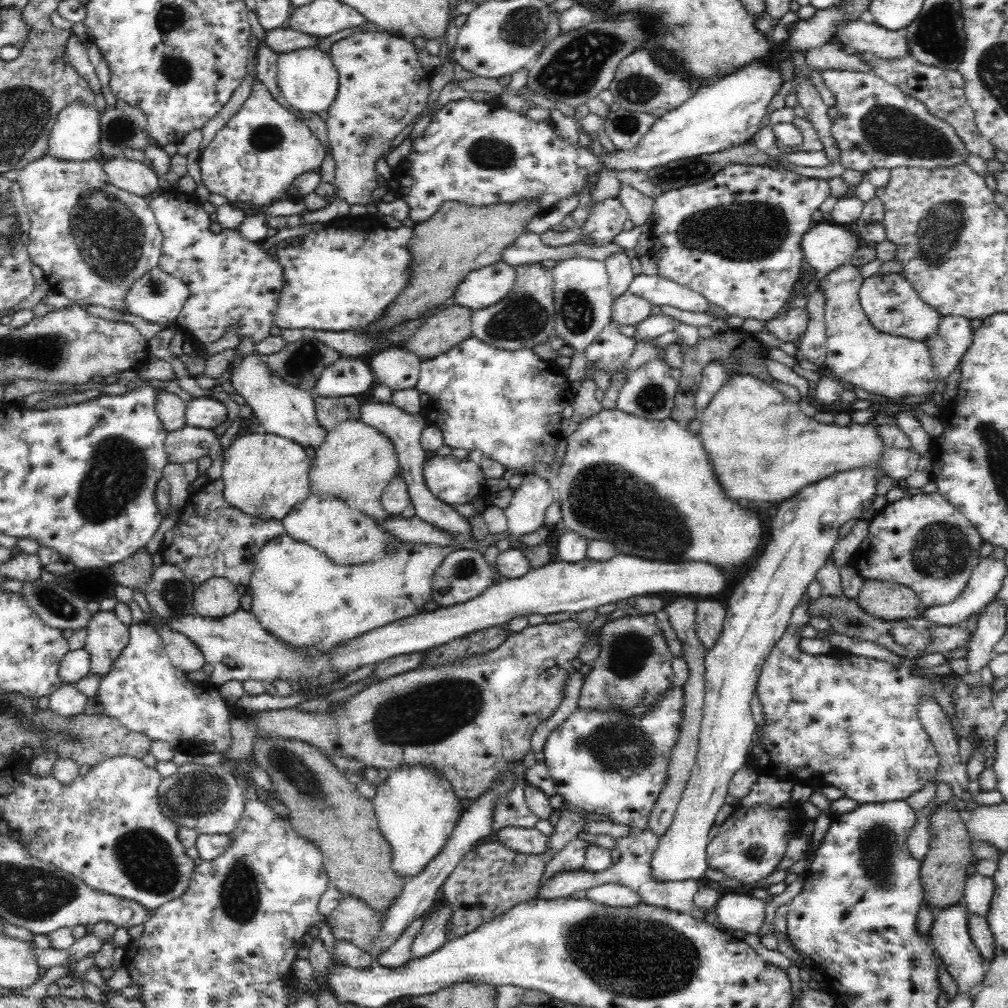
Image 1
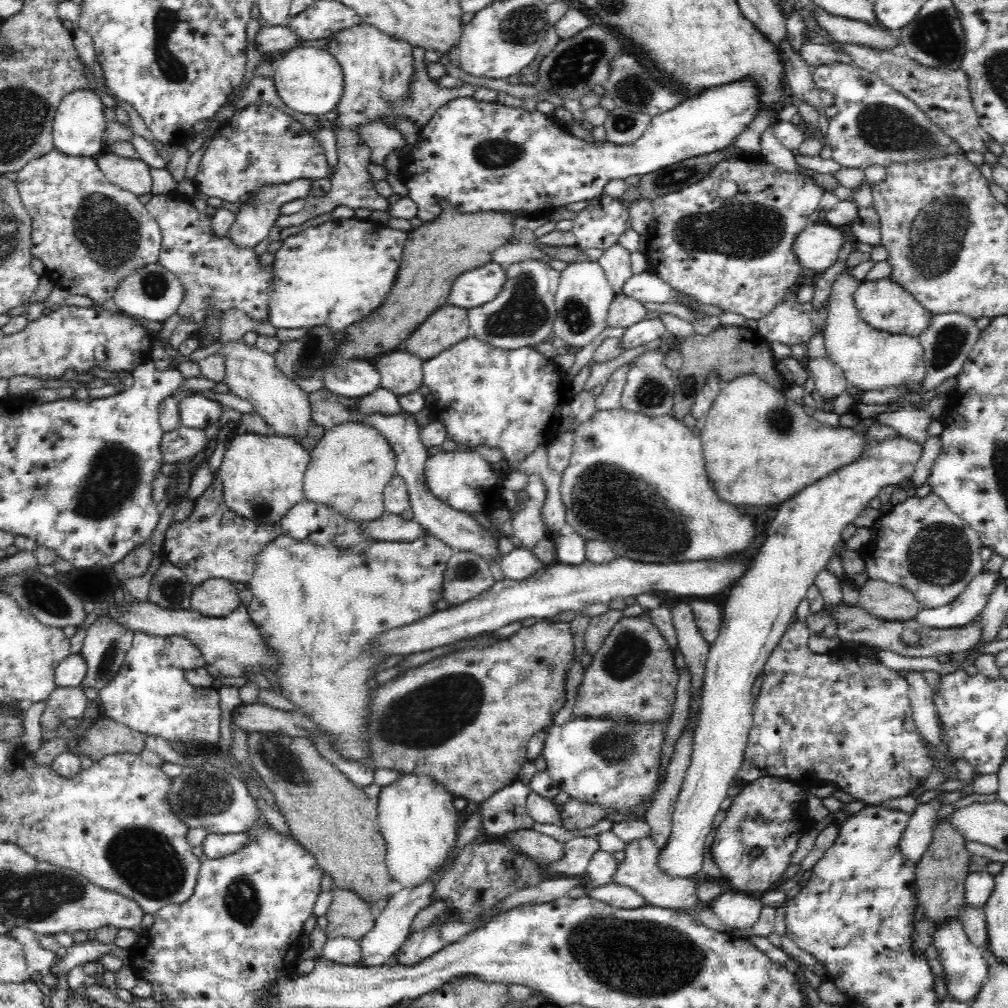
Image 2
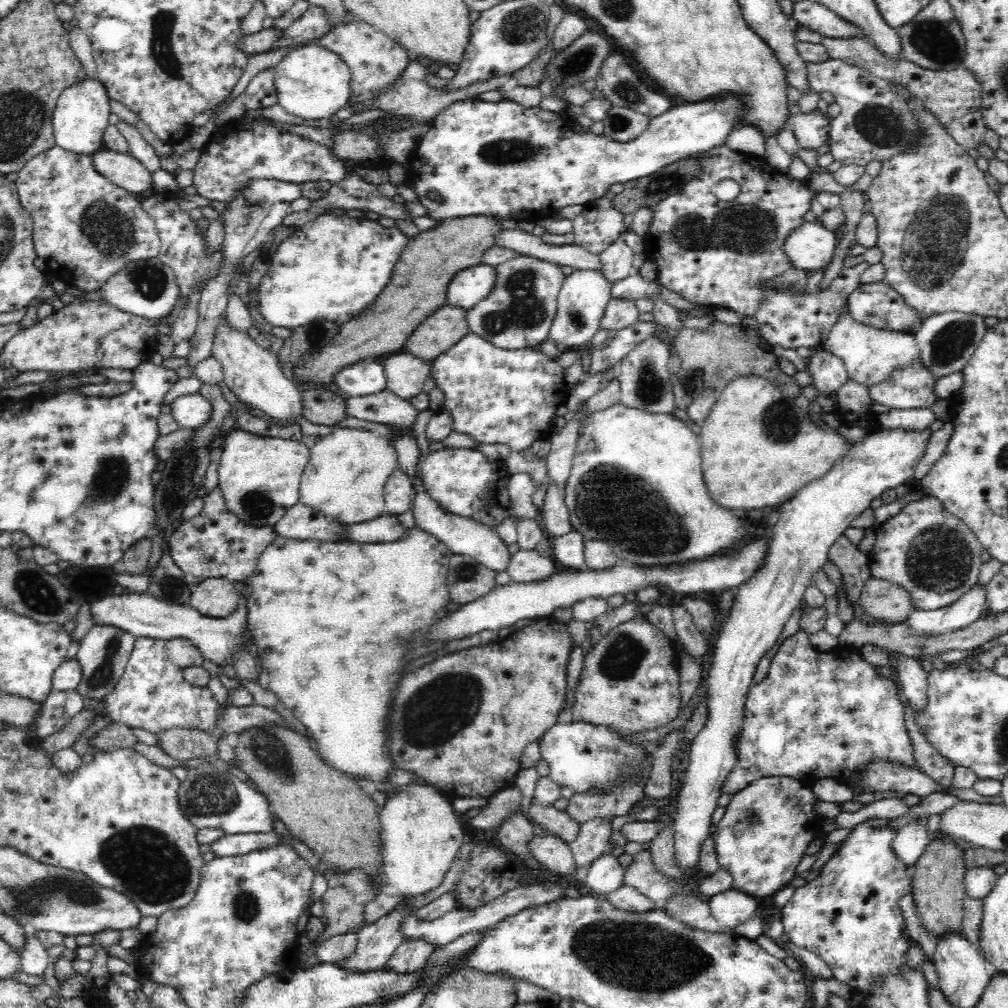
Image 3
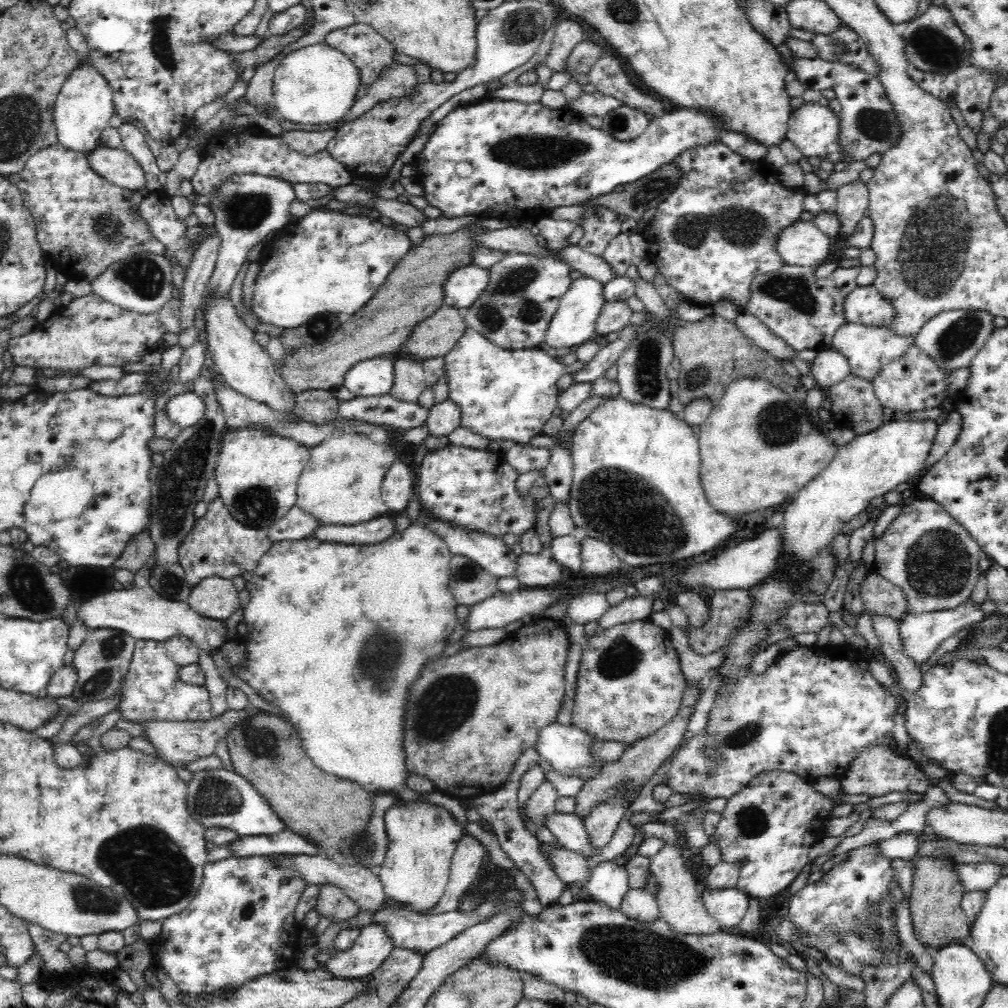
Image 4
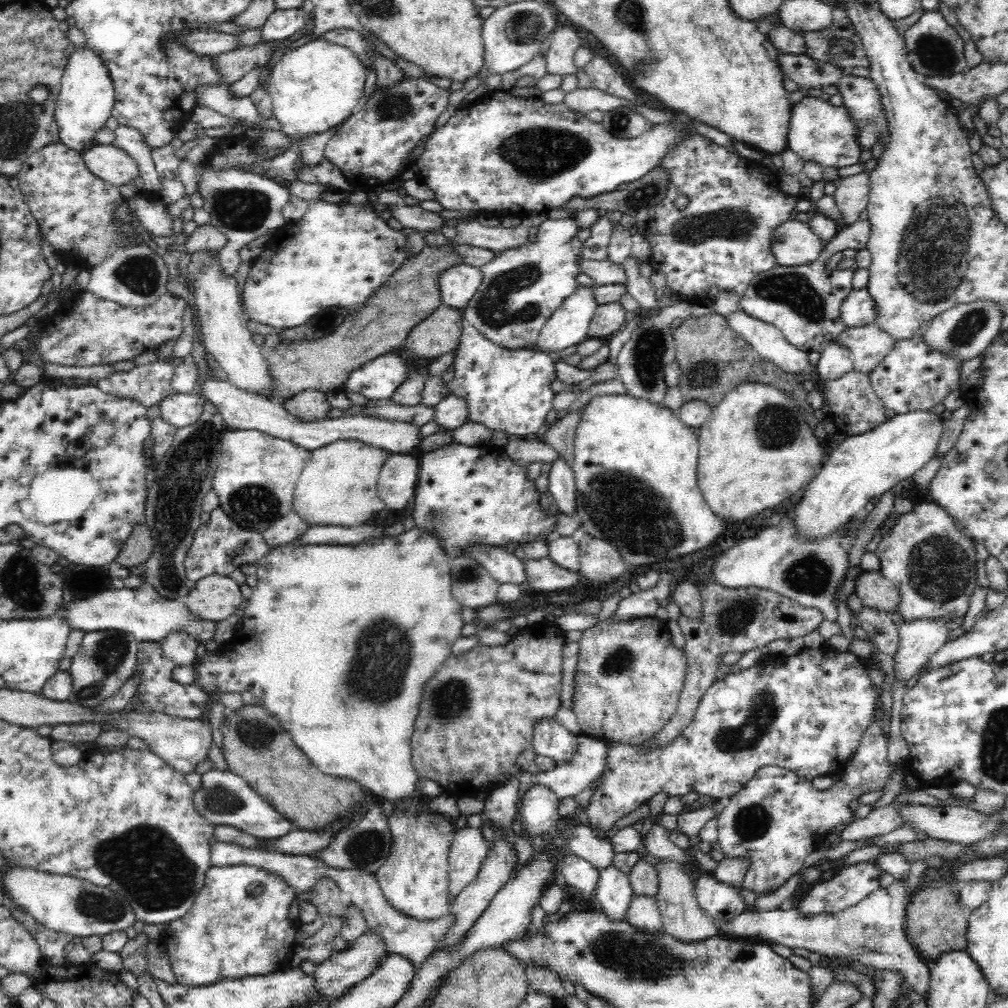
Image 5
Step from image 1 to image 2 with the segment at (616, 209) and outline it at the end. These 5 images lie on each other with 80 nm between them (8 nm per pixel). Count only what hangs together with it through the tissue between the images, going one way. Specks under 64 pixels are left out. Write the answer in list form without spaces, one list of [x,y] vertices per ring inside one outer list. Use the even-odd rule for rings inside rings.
[[[598,196],[573,220],[571,231],[581,248],[605,250],[618,242],[628,219],[629,211],[621,198]]]

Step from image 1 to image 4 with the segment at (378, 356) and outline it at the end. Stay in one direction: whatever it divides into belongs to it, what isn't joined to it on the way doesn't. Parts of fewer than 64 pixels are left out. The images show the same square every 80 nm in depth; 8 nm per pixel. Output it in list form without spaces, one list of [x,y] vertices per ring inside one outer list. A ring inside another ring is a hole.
[[[410,358],[392,360],[394,380],[390,394],[402,402],[415,402],[426,387],[422,364]]]

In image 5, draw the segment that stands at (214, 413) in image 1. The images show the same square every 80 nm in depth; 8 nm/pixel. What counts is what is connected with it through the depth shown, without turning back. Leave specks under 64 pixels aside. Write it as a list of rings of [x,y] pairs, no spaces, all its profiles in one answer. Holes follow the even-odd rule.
[[[196,392],[174,393],[160,402],[160,417],[176,428],[198,421],[203,412],[203,400]]]

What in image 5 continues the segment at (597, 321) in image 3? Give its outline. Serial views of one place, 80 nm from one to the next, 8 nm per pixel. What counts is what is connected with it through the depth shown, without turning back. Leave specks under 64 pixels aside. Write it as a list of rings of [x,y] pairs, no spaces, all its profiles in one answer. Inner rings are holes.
[[[596,285],[576,286],[542,327],[534,345],[542,352],[558,352],[590,338],[590,321],[598,304],[593,292]]]

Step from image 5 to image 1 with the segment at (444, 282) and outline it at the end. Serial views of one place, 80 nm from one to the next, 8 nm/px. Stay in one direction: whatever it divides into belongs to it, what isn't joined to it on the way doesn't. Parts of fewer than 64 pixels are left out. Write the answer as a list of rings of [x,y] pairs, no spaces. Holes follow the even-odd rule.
[[[500,261],[470,272],[453,294],[454,304],[480,310],[498,304],[516,285],[516,268]]]

